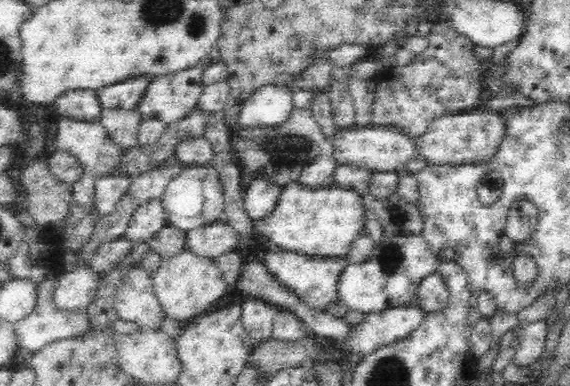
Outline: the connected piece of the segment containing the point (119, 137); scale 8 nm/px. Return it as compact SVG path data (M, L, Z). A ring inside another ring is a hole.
M120 109L101 111L97 120L118 152L124 153L136 146L137 129L141 122L138 112Z

